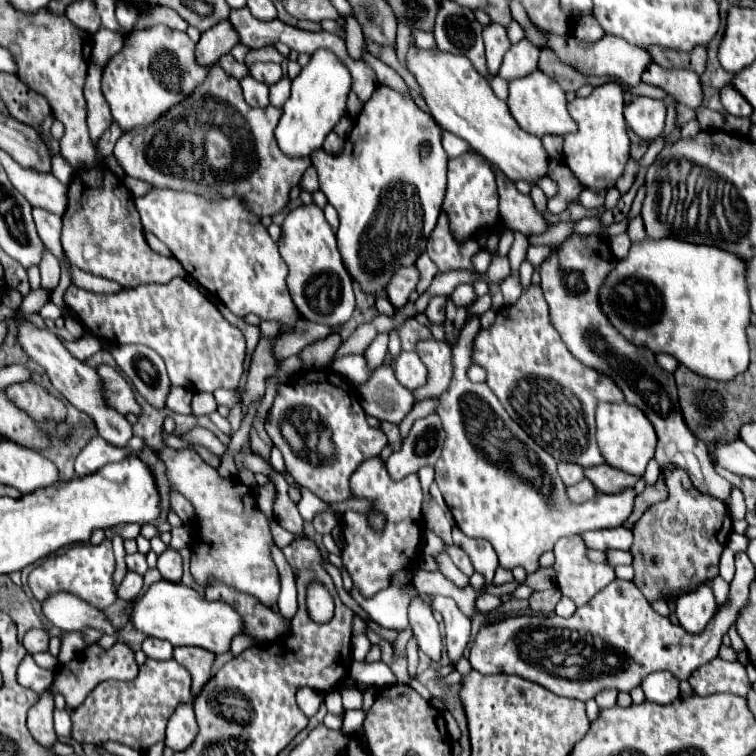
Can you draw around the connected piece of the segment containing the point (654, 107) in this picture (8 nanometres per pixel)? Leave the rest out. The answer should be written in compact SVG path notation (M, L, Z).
M636 97L624 109L624 119L628 127L642 139L656 139L664 131L666 105L650 97Z

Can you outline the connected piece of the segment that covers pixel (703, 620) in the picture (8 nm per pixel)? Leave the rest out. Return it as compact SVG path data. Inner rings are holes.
M704 585L688 595L682 595L676 601L676 617L678 617L680 627L694 635L700 633L708 625L714 611L716 611L714 595Z

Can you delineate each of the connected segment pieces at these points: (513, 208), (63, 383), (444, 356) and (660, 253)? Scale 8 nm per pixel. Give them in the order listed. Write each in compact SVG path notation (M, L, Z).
M496 177L496 183L500 193L500 217L506 223L506 227L524 235L544 233L548 229L546 219L536 211L528 195L518 193L514 183L504 177Z
M22 323L20 325L20 337L18 337L22 349L30 355L30 359L34 359L40 367L44 367L46 375L50 377L52 385L56 391L60 391L76 409L84 411L96 425L98 435L102 439L106 439L108 443L116 445L116 447L124 447L130 437L132 437L132 425L128 423L128 419L118 413L114 407L108 405L106 395L104 395L104 385L100 383L100 377L96 375L96 369L86 365L84 361L78 361L66 347L64 343L54 337L52 333L48 333L46 329L36 329L32 323Z
M426 339L416 345L416 353L428 369L426 385L412 391L414 403L420 403L424 399L440 397L448 389L448 383L452 379L452 349L448 347L448 343Z
M644 239L632 243L628 257L618 261L602 283L598 301L608 321L630 343L646 347L654 355L668 353L702 377L732 381L748 369L746 327L750 323L750 303L748 289L744 287L744 261L718 247L692 245L678 239Z

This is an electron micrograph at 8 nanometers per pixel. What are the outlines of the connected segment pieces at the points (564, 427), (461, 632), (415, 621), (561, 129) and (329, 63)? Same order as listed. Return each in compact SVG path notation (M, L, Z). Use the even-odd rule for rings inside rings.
M530 285L518 303L498 309L494 323L476 335L472 357L488 371L486 383L508 415L558 463L570 461L580 467L604 463L596 447L594 411L600 401L622 403L624 395L608 375L586 367L568 351L550 323L548 303L538 285Z
M436 595L432 601L432 609L436 609L443 617L444 643L446 643L446 651L452 659L452 665L456 665L456 661L462 657L464 647L470 641L470 619L458 609L456 601L450 597L440 597Z
M416 597L416 599L412 599L412 605L408 609L408 617L410 617L410 625L414 629L414 637L418 639L420 649L434 663L438 663L442 659L444 643L442 643L440 627L436 623L436 619L432 617L432 609L430 607L424 607L420 603L420 597Z
M532 71L524 77L512 79L508 83L508 109L516 123L530 135L542 137L542 135L566 135L566 133L576 133L576 123L568 115L566 109L566 95L560 89L560 85L544 75L542 71Z
M318 49L310 55L310 63L292 79L292 95L284 103L282 119L276 127L278 147L292 157L310 157L312 151L320 149L326 135L334 129L340 117L346 113L348 93L352 91L352 77L344 61L332 51Z

